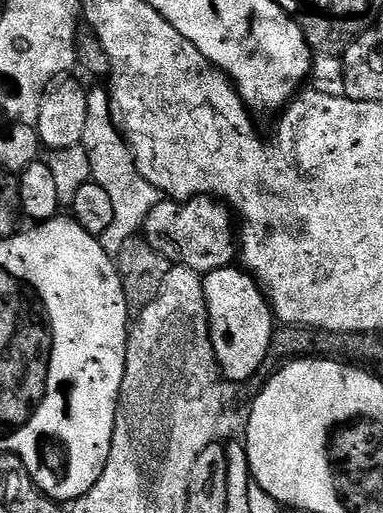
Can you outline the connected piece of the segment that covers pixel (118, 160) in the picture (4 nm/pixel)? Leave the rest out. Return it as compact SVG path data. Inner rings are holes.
M106 87L88 89L82 140L83 149L89 156L92 181L108 192L108 197L112 199L113 221L100 240L102 249L117 258L125 242L140 233L145 218L160 203L163 195L152 183L141 178L131 148L112 122L110 91Z

